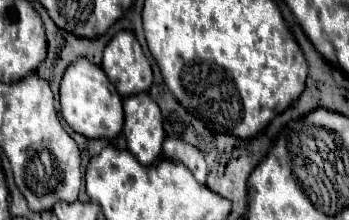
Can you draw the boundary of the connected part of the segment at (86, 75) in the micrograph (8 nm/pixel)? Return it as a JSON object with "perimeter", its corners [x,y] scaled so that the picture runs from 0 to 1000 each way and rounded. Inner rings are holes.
{"perimeter":[[[218,273],[218,291],[201,291],[195,327],[183,327],[172,373],[172,518],[212,600],[246,627],[327,627],[355,564],[344,427],[309,373],[298,318],[258,273]]]}

